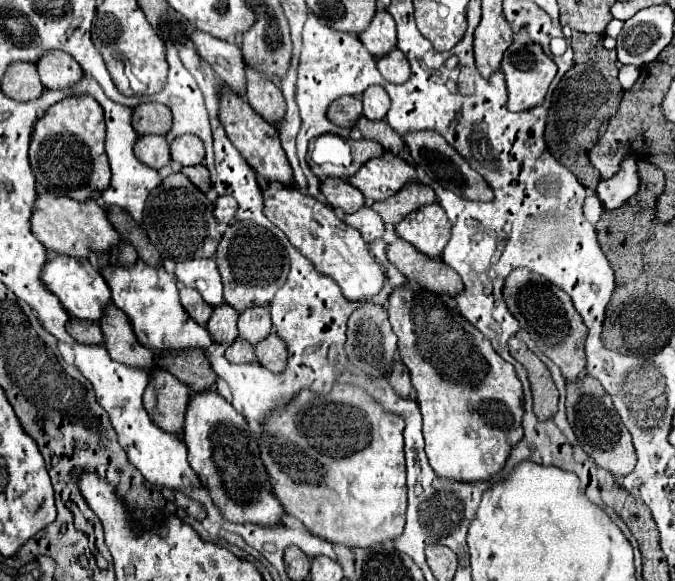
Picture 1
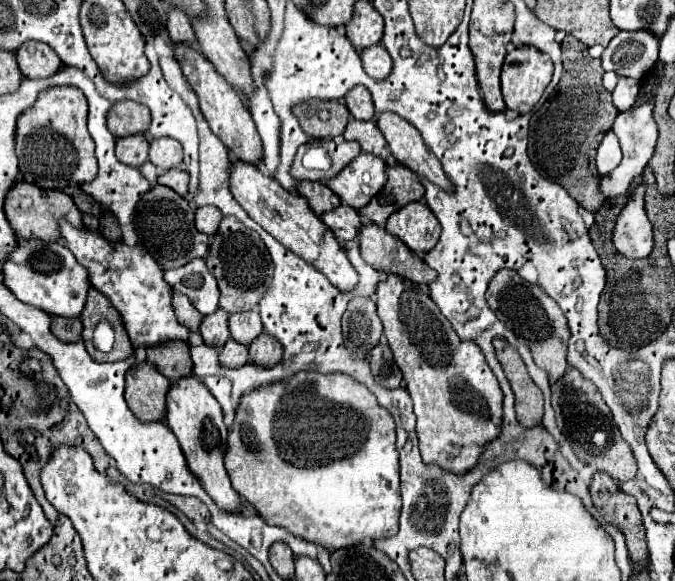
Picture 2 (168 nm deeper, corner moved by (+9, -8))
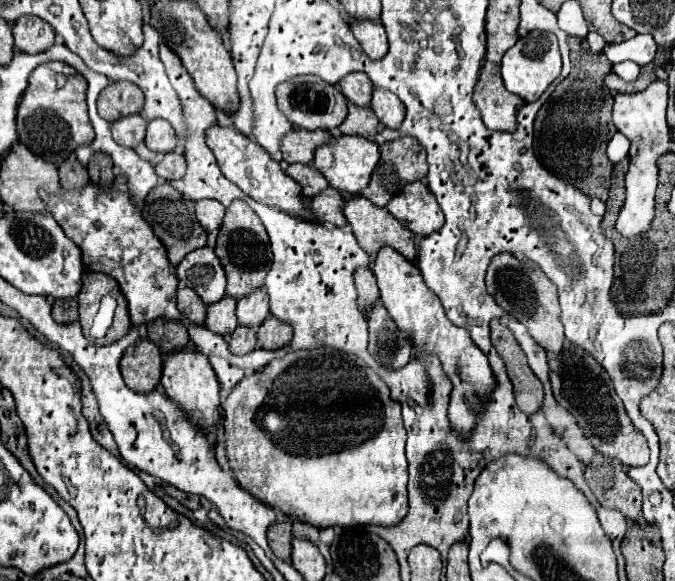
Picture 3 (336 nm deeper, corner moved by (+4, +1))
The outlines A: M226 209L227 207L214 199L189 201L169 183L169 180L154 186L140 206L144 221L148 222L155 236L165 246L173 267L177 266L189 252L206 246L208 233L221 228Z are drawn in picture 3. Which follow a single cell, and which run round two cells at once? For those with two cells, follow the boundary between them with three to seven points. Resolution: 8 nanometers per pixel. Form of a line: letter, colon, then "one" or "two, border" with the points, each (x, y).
A: two, border (194, 202), (194, 215), (199, 225), (207, 233)

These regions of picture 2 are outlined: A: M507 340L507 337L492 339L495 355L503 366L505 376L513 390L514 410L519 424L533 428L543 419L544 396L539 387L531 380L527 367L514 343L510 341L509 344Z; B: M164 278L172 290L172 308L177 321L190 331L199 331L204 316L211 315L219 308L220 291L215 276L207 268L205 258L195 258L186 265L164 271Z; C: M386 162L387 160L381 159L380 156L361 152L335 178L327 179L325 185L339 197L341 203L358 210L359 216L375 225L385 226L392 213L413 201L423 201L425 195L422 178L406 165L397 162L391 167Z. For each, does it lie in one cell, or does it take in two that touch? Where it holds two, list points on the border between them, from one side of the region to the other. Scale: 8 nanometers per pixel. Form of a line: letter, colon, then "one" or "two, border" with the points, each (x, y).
A: one
B: two, border (174, 291), (177, 290), (184, 294), (203, 316)
C: two, border (388, 165), (385, 168), (386, 178), (382, 186), (365, 204), (357, 209)

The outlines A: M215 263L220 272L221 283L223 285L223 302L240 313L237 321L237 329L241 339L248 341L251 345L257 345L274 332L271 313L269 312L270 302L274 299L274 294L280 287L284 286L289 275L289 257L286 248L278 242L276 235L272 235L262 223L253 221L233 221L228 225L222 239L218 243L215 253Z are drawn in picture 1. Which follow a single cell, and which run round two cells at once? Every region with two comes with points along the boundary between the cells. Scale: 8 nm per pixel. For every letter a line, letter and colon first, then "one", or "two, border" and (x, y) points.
A: two, border (267, 307), (249, 307), (240, 313)

